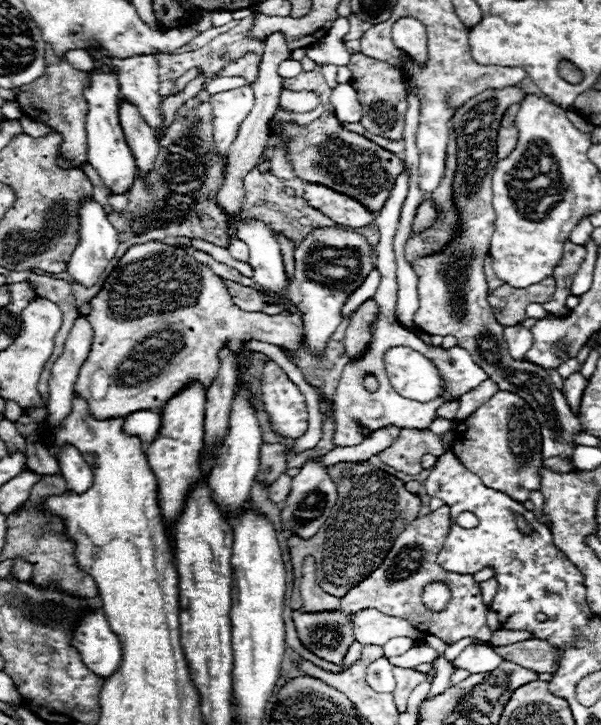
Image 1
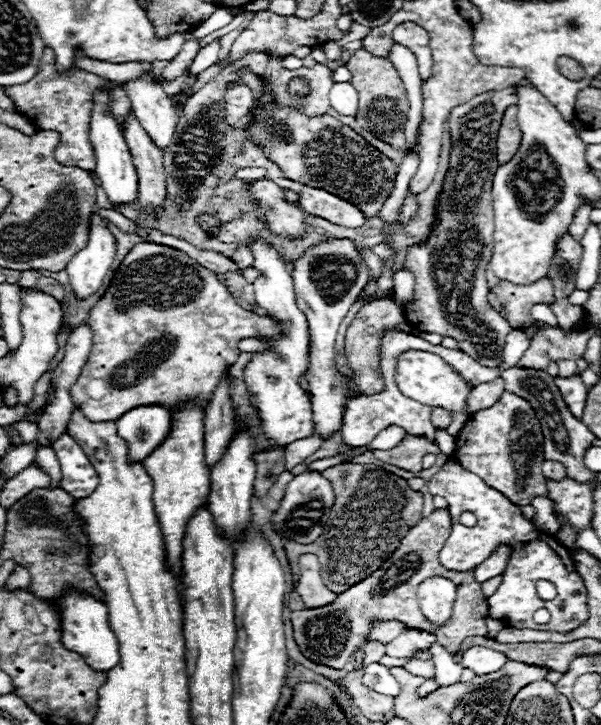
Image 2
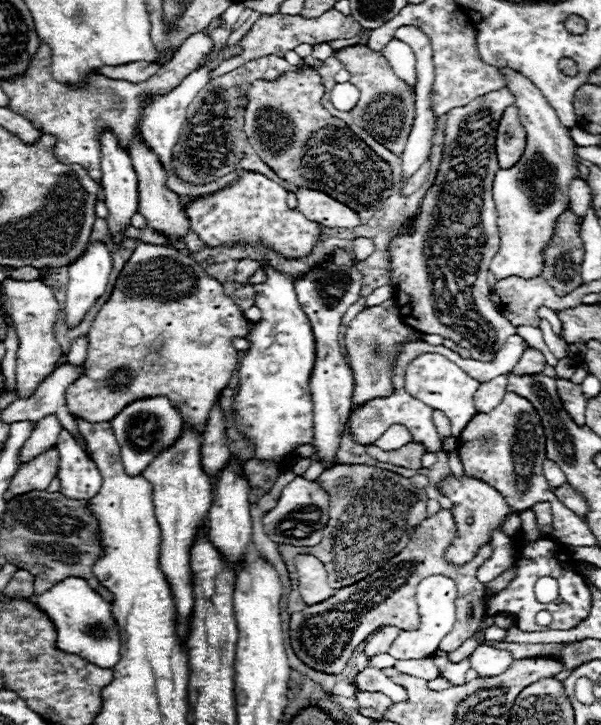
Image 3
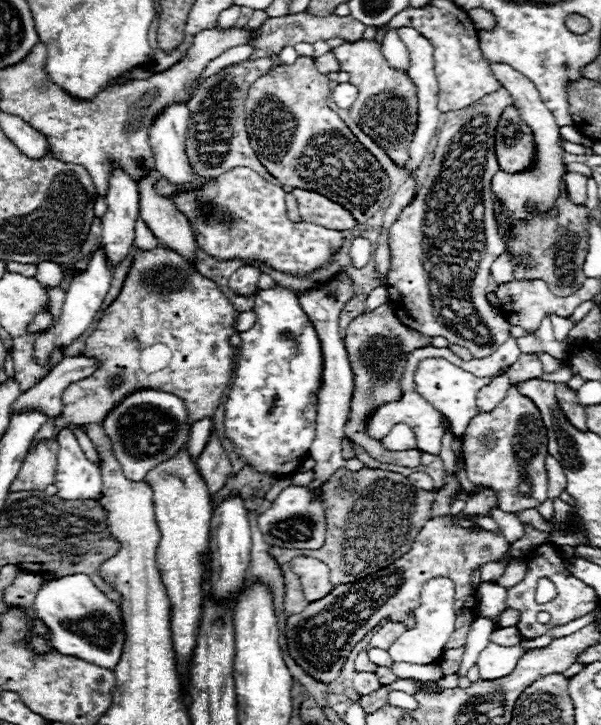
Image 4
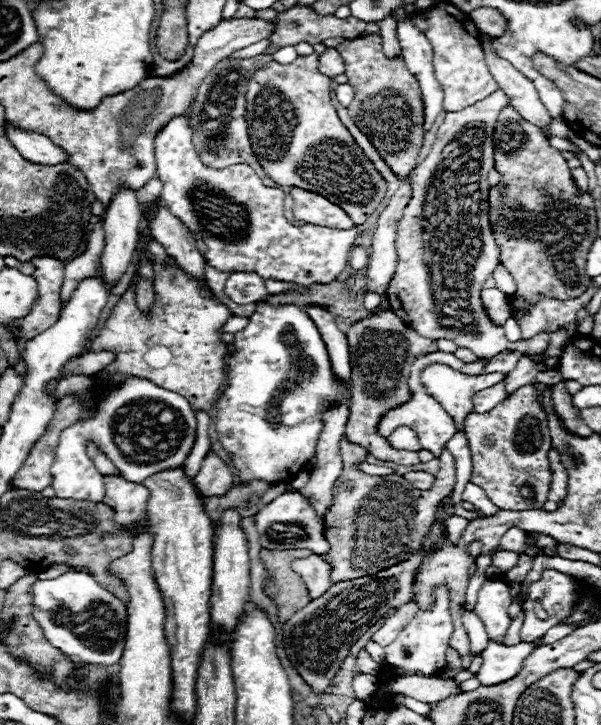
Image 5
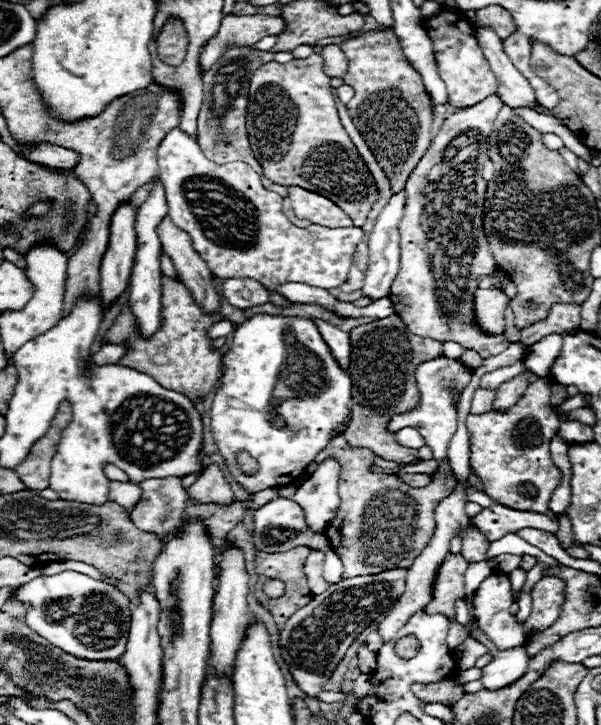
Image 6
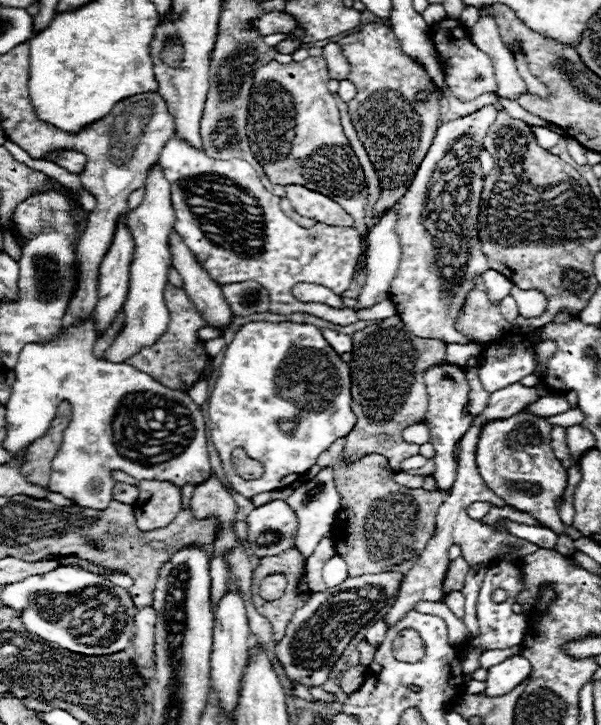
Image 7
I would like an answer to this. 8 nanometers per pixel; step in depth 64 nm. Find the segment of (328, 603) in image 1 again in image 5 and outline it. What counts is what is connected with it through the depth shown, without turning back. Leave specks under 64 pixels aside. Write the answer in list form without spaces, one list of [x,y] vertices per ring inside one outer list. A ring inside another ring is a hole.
[[[312,554],[308,558],[296,560],[292,564],[292,568],[302,576],[302,580],[304,580],[304,584],[306,584],[308,594],[310,594],[312,600],[318,598],[318,596],[322,596],[332,586],[328,564],[318,554]]]

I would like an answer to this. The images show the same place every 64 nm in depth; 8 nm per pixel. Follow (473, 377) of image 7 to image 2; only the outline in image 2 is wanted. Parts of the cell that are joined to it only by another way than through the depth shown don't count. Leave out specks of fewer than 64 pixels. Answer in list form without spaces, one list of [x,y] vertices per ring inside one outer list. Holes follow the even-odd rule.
[[[502,378],[478,384],[468,396],[468,412],[478,412],[478,410],[490,408],[492,404],[496,404],[500,400],[502,392],[504,392],[504,380]]]

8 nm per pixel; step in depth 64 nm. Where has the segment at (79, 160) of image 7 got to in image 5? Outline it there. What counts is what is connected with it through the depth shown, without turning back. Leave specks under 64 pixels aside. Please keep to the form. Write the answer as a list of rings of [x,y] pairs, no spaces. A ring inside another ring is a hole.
[[[6,124],[6,132],[8,132],[8,140],[18,148],[22,156],[26,156],[26,160],[34,160],[36,164],[68,162],[68,154],[42,134],[30,134],[20,128],[10,128],[8,124]]]

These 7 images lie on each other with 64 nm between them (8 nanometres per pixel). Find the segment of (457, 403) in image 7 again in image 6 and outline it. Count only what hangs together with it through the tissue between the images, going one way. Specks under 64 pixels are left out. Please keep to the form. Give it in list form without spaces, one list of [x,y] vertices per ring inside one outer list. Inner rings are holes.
[[[440,356],[436,360],[420,364],[418,370],[416,370],[416,380],[418,380],[418,390],[422,394],[422,402],[420,402],[420,406],[414,412],[402,414],[402,416],[394,416],[390,420],[388,428],[390,430],[400,430],[404,426],[418,428],[420,434],[424,436],[426,444],[432,448],[434,460],[440,464],[446,458],[448,444],[450,444],[452,436],[458,430],[458,412],[456,412],[456,406],[454,406],[454,396],[450,392],[468,386],[472,374],[474,374],[472,368],[468,368],[468,366],[464,366],[464,364],[456,362],[456,360],[450,360],[446,356]]]

